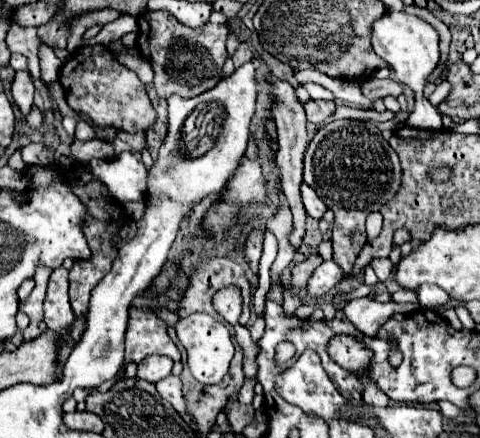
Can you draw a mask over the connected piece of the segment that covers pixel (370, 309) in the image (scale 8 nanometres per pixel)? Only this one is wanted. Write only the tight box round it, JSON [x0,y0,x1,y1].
[343,299,419,337]

